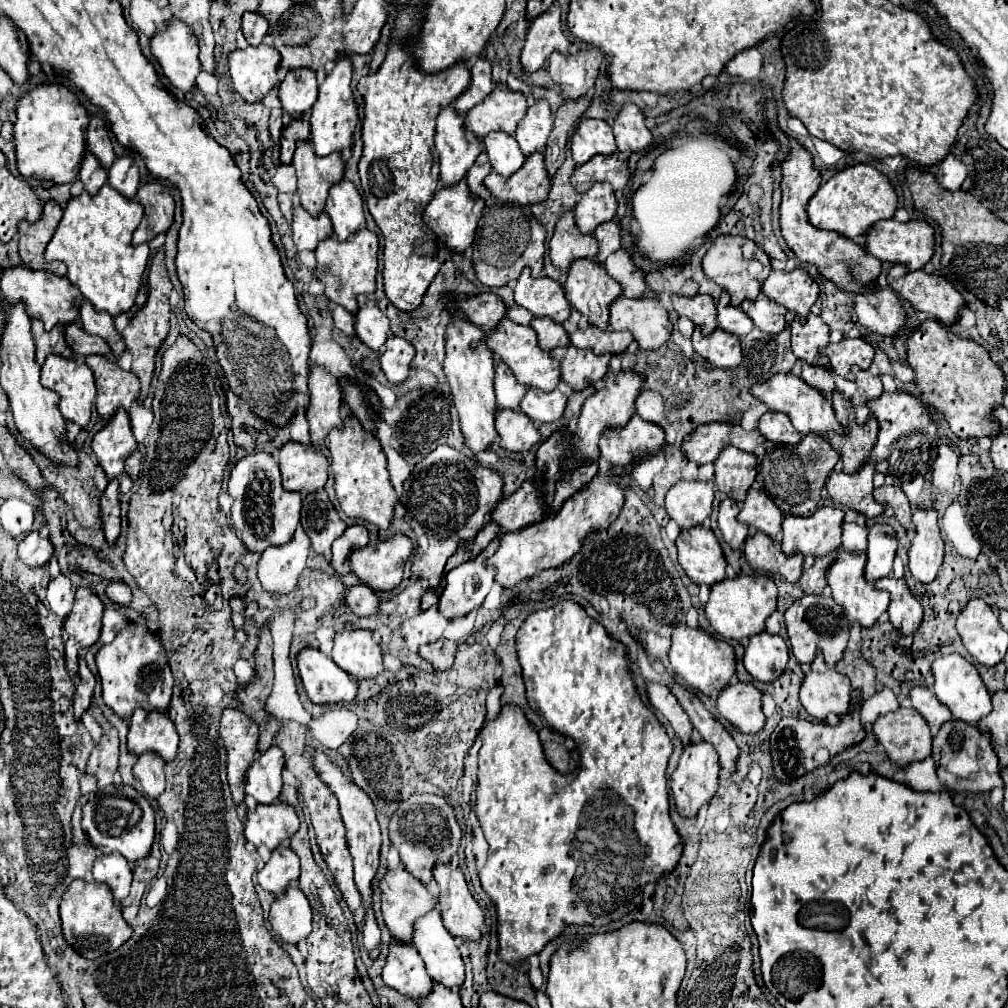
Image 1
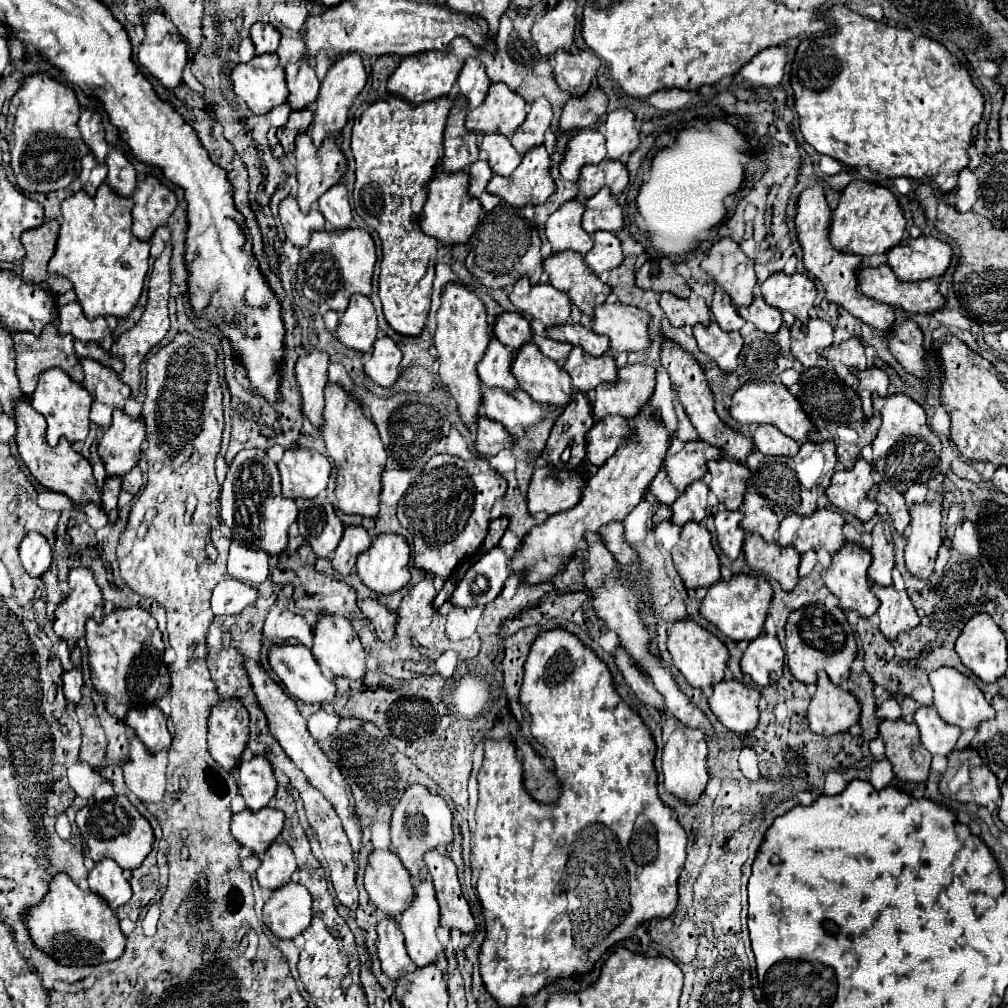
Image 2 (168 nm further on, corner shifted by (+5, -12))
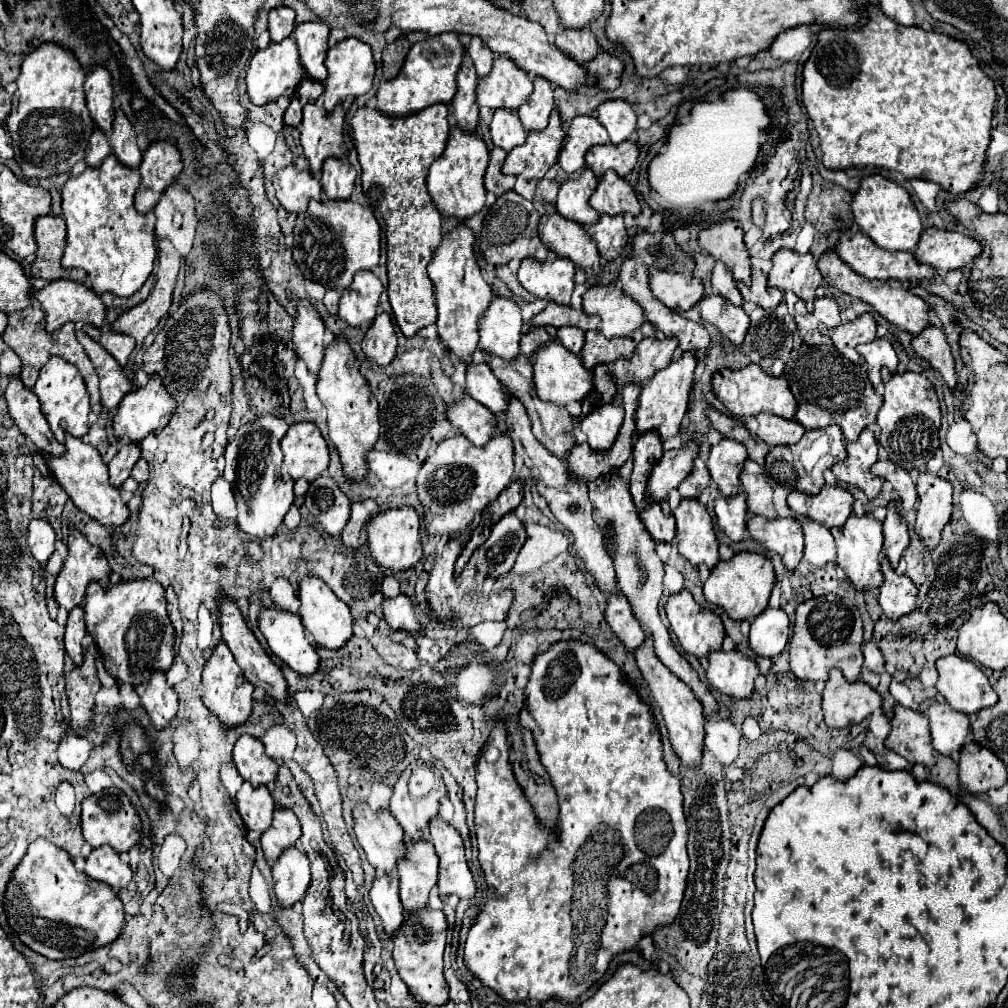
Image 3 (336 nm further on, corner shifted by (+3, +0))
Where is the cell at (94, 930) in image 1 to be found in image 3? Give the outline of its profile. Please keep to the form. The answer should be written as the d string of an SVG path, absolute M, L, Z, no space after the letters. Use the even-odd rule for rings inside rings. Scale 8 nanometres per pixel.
M45 838L33 840L27 846L21 862L15 866L5 890L3 908L7 914L7 924L19 936L19 940L33 952L51 960L77 958L89 950L111 944L123 928L123 902L115 890L107 884L99 884L99 880L91 880L85 872L77 872L69 854Z

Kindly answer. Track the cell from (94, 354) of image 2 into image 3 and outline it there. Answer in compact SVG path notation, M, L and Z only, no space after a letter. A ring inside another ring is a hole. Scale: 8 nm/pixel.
M85 324L83 330L87 332L87 336L97 340L125 368L133 348L135 348L135 340L131 340L131 336L117 334L117 332L103 332L101 328L95 328L95 326L89 326L89 324Z

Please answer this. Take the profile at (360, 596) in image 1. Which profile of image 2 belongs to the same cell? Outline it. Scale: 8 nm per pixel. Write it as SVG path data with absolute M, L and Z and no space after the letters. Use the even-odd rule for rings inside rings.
M361 600L359 602L359 610L363 612L363 616L373 624L375 634L381 640L391 640L393 638L393 624L395 624L395 612L387 610L383 604L379 604L377 600Z

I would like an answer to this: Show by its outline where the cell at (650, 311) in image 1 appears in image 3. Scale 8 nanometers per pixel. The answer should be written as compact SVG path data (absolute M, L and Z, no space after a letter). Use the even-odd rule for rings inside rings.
M593 284L583 294L583 312L601 316L599 332L605 338L629 336L645 320L639 304L635 304L635 300L625 296L625 292L613 284Z

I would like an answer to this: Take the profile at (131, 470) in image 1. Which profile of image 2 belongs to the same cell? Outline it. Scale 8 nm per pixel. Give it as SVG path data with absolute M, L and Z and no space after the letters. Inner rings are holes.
M135 466L129 474L125 474L125 476L121 478L121 488L123 488L125 492L129 492L129 494L137 494L139 488L141 488L141 484L143 484L143 478L141 478L139 466Z

